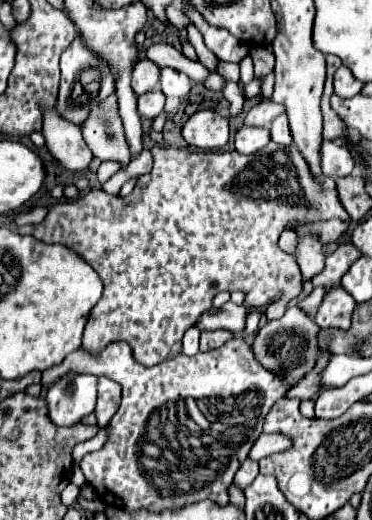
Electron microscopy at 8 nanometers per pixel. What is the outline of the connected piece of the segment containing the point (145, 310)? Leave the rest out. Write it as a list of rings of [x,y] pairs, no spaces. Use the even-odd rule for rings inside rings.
[[[270,141],[264,149],[260,149],[254,155],[240,155],[238,151],[204,153],[204,151],[158,147],[158,145],[152,147],[150,151],[154,155],[154,167],[152,167],[150,173],[138,177],[138,181],[134,185],[134,191],[130,195],[116,197],[116,195],[104,193],[102,189],[88,191],[82,197],[50,205],[48,213],[46,213],[46,219],[42,223],[18,227],[20,235],[32,235],[32,237],[36,237],[36,239],[40,239],[44,243],[60,243],[60,245],[66,245],[66,247],[74,249],[102,277],[104,293],[102,293],[102,299],[98,301],[98,305],[94,307],[94,311],[90,313],[90,319],[86,323],[86,329],[84,329],[84,335],[82,335],[82,349],[96,355],[98,351],[102,351],[112,341],[126,341],[132,347],[134,359],[138,363],[142,363],[142,365],[146,365],[146,367],[162,363],[164,359],[168,359],[172,355],[178,355],[182,351],[182,335],[184,335],[184,331],[188,327],[192,327],[198,321],[198,317],[212,307],[212,299],[220,291],[230,291],[230,293],[232,291],[242,291],[246,295],[246,307],[264,307],[264,305],[272,303],[274,299],[278,299],[282,295],[286,295],[288,301],[298,297],[300,291],[302,291],[302,275],[298,271],[298,265],[294,263],[294,257],[286,255],[278,247],[278,237],[280,237],[282,231],[290,231],[294,223],[312,223],[312,221],[332,219],[332,217],[351,221],[346,209],[342,207],[342,203],[338,199],[336,181],[328,177],[326,181],[318,183],[318,179],[314,179],[314,175],[310,175],[310,167],[306,167],[306,159],[302,159],[302,153],[294,145],[284,147],[284,145],[278,145],[278,143]]]

